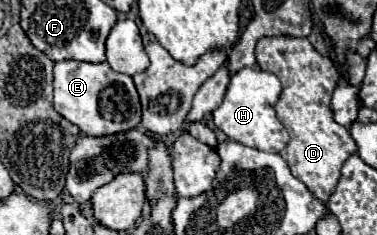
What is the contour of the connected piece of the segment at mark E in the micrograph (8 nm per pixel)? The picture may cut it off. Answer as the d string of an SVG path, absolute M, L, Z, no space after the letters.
M56 62L54 64L54 108L88 136L116 134L140 124L140 100L130 76L114 72L108 62Z

